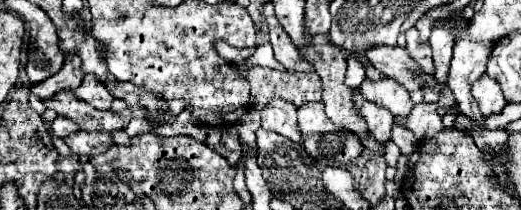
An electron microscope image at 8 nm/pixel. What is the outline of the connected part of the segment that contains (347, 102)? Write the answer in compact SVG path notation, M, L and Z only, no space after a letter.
M316 34L314 44L304 52L304 58L308 58L308 62L312 62L316 74L322 80L322 102L326 106L326 116L336 124L346 128L348 132L356 134L360 140L364 140L368 136L368 128L366 122L358 116L358 112L354 112L352 100L350 100L350 88L344 84L344 74L346 74L346 58L344 52L340 48L336 48L334 44L328 42L328 38L324 34Z

